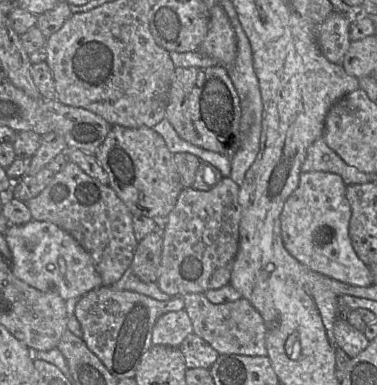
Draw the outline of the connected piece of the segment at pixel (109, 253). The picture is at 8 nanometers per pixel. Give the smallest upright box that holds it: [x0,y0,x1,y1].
[25,160,138,286]

